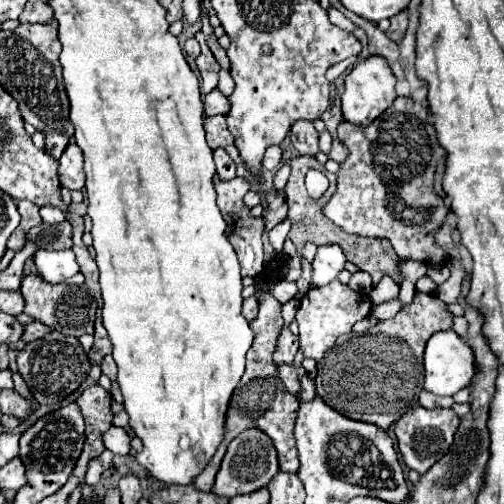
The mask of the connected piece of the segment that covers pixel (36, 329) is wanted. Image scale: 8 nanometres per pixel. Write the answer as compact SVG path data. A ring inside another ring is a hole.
M34 320L34 322L30 322L30 324L26 324L26 326L24 326L22 340L24 340L24 342L38 340L38 338L42 338L46 332L50 332L50 328L46 328L40 320Z

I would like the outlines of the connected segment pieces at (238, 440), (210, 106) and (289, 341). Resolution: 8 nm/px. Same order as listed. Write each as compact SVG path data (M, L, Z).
M246 430L230 442L226 456L222 460L220 472L216 474L212 492L222 498L234 498L240 494L248 494L248 492L254 492L258 488L266 486L276 472L278 472L278 460L276 460L274 446L270 444L270 438L264 436L264 432Z
M214 88L210 94L204 96L204 112L206 112L206 116L228 114L228 110L230 110L230 102L218 88Z
M284 326L280 336L278 336L278 342L276 342L274 362L276 364L284 364L284 362L292 364L296 352L298 352L298 336L294 336L288 326Z

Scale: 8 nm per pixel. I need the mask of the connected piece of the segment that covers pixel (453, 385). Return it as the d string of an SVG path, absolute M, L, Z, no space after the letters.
M454 330L436 332L424 352L424 388L438 396L454 396L458 390L466 388L474 376L474 354L472 348Z

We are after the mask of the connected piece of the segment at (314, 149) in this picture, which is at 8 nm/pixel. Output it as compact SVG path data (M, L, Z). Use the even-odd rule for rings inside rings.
M310 120L296 122L290 130L290 140L292 140L292 146L304 156L316 156L320 152L318 130Z

